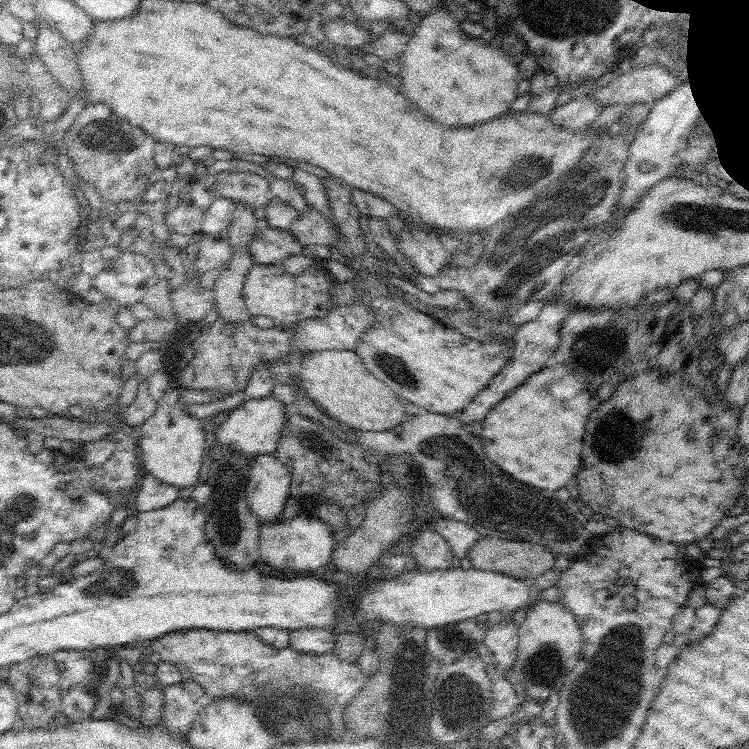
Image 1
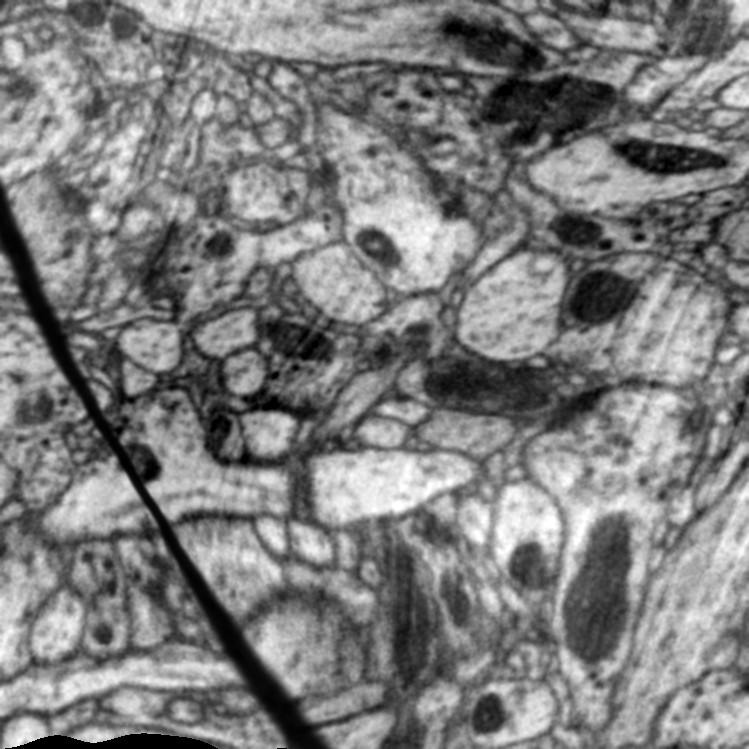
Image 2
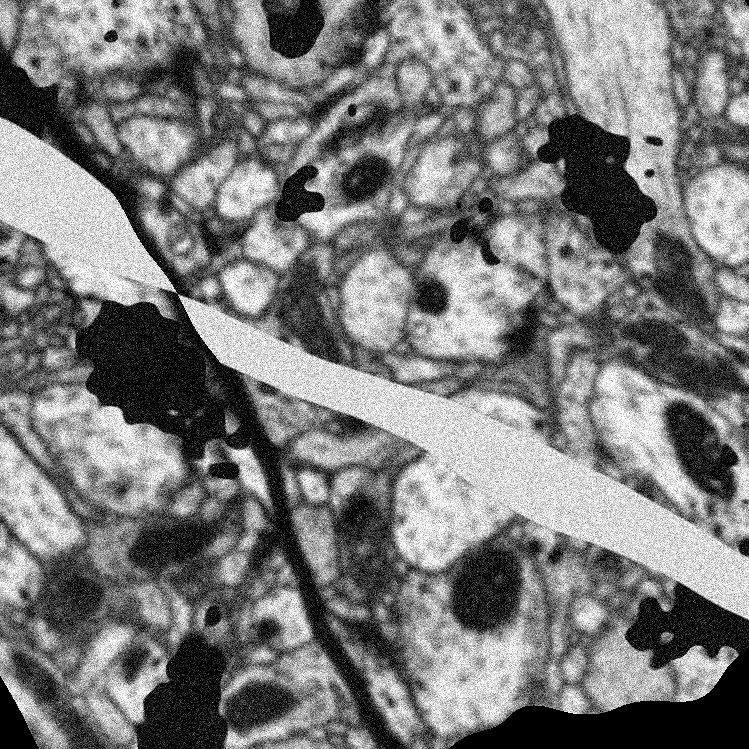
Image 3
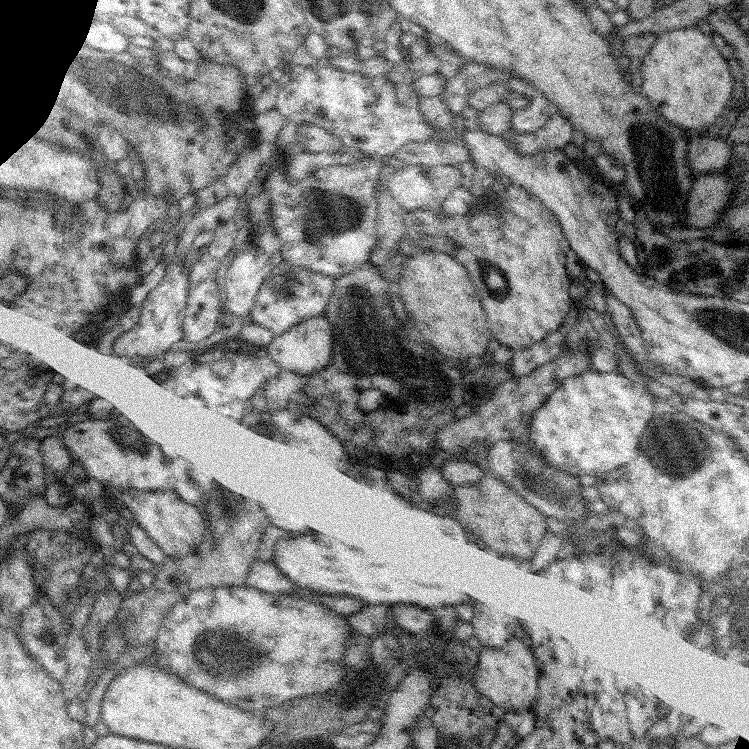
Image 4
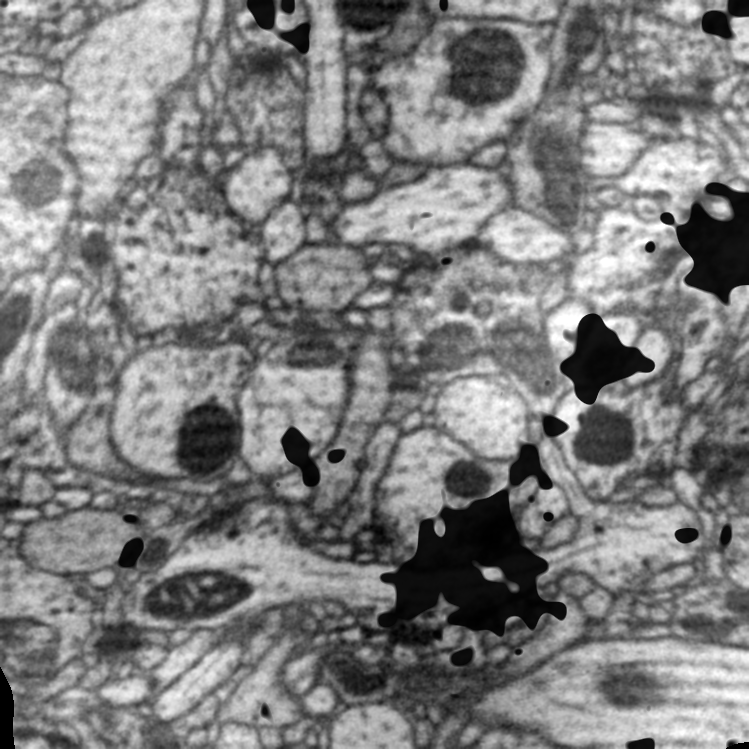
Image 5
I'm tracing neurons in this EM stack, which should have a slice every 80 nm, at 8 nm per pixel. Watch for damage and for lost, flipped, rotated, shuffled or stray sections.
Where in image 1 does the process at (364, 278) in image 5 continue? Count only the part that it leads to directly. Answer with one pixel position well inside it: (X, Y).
(530, 560)

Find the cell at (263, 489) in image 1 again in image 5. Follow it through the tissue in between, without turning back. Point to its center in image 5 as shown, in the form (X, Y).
(566, 323)

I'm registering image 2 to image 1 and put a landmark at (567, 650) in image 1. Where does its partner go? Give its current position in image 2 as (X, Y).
(552, 545)

